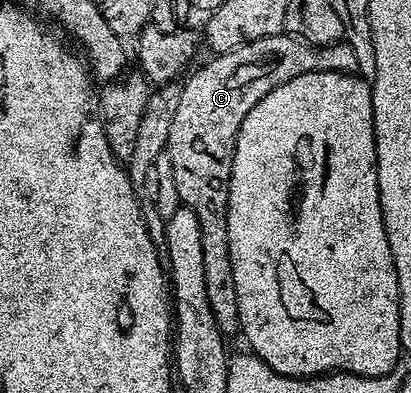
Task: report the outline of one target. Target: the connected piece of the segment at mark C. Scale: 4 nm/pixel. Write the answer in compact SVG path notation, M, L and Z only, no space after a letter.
M281 33L250 41L230 53L216 55L209 63L198 67L183 80L181 100L171 122L166 153L170 157L170 178L176 186L179 202L192 209L198 217L207 300L210 301L214 320L222 335L231 337L240 331L240 318L238 293L234 289L234 269L230 269L226 213L238 129L242 121L246 121L246 113L250 113L250 109L254 109L254 105L258 105L258 101L262 101L270 89L311 71L341 71L354 75L358 72L358 60L354 49L350 49L346 42L313 47L301 39Z

